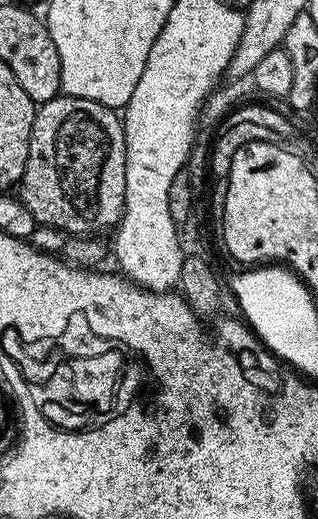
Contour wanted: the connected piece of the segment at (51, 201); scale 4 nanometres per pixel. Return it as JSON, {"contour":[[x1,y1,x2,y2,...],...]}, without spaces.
{"contour":[[61,95,43,102,36,110,34,127,30,131,30,151,26,159,24,174,18,182,18,196,20,201,34,215,37,225,49,225,55,229,61,229,69,235,100,235,109,229,115,230,120,224,120,218,124,215,124,196,126,195,126,143,124,142,124,122,121,114,114,109,107,109,102,103,94,103,94,99,78,99]]}

